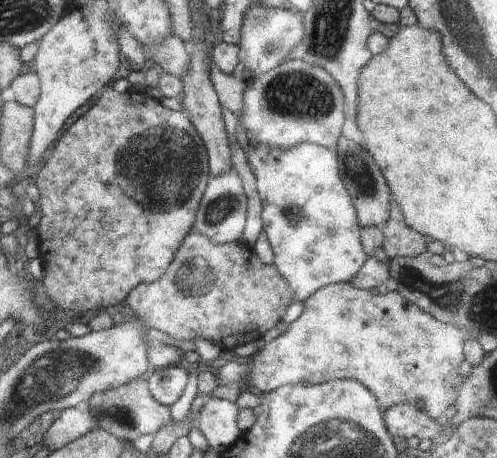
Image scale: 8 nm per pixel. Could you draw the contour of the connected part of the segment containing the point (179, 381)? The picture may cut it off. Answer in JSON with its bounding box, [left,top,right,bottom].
[148,365,190,407]

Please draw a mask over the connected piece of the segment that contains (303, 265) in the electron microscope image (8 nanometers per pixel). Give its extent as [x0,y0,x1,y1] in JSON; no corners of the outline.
[244,143,369,302]

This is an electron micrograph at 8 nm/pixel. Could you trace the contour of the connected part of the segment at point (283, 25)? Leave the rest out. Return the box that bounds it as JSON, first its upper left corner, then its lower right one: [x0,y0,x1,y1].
[238,4,304,88]

